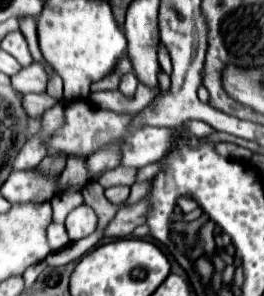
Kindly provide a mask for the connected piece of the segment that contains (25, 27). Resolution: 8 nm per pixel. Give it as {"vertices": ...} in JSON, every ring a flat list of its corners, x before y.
{"vertices":[[26,16,24,18,21,18,19,20,19,23,20,31,22,32,22,34,24,34,30,50,30,46,34,46,34,42,38,44,36,20,31,16]]}

